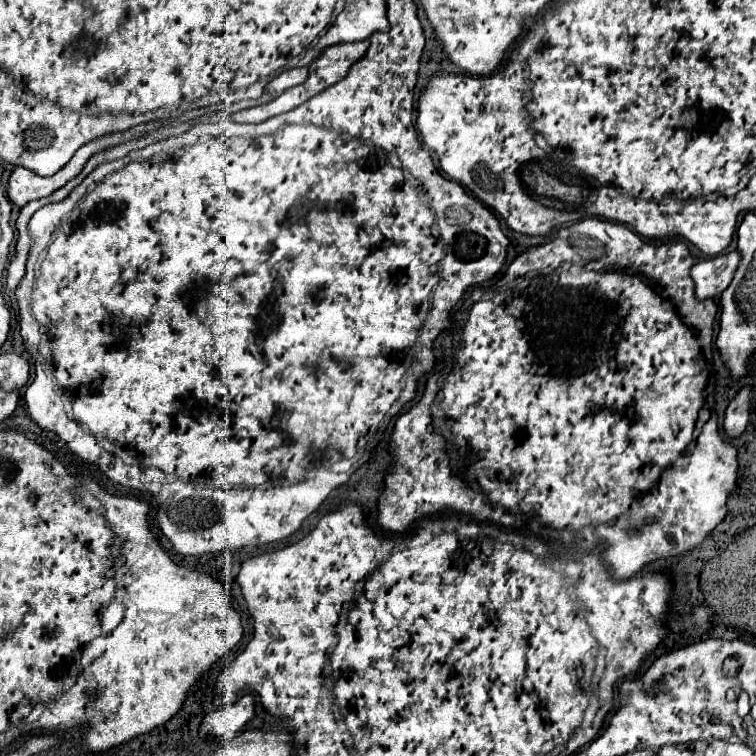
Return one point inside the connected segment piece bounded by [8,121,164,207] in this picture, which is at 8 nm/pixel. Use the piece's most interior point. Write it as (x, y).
(23, 186)

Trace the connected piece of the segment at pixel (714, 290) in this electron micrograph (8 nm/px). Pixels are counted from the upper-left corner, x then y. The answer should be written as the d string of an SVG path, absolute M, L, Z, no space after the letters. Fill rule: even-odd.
M740 251L720 253L716 257L708 257L696 263L690 271L696 283L696 297L698 299L712 299L720 295L732 281L738 265L740 265Z

